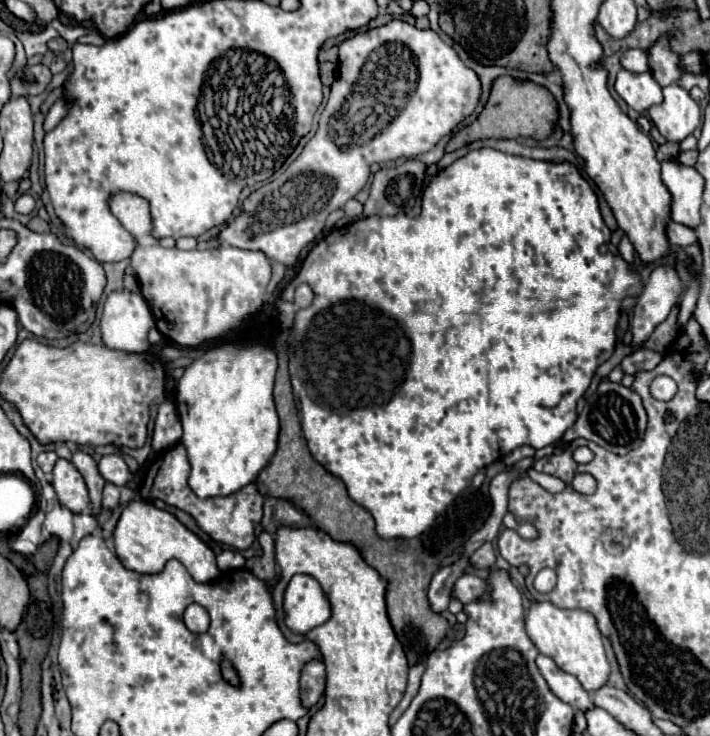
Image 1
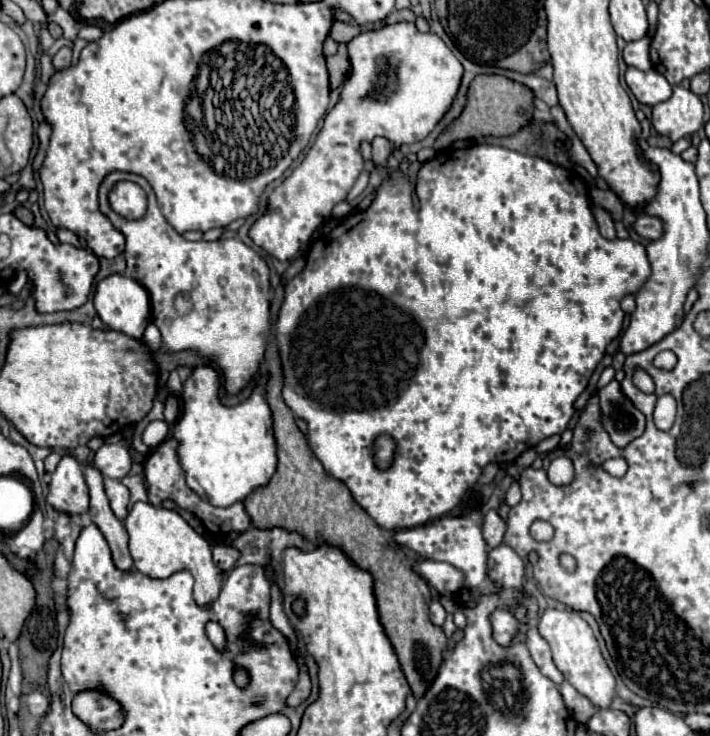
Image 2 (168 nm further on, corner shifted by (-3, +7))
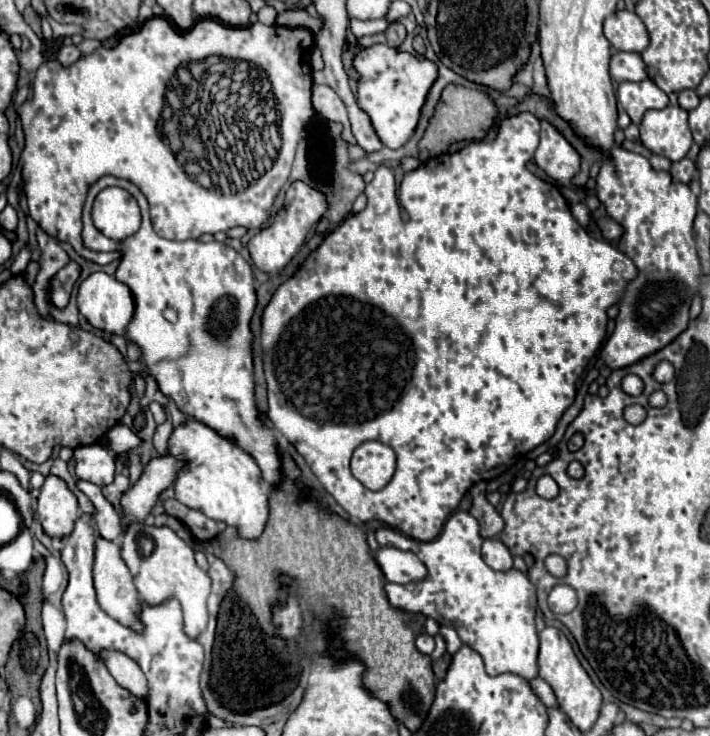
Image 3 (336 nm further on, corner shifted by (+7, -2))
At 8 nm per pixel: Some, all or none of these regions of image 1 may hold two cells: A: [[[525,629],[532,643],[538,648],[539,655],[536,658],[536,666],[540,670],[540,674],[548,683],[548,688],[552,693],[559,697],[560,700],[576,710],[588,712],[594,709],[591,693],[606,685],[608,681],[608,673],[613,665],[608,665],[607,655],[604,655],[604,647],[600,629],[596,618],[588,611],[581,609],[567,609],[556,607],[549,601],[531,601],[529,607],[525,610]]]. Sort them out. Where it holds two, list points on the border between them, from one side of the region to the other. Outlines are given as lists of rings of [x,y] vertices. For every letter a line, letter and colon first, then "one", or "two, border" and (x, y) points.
A: two, border (539, 654), (549, 656), (560, 668), (572, 674), (590, 694)

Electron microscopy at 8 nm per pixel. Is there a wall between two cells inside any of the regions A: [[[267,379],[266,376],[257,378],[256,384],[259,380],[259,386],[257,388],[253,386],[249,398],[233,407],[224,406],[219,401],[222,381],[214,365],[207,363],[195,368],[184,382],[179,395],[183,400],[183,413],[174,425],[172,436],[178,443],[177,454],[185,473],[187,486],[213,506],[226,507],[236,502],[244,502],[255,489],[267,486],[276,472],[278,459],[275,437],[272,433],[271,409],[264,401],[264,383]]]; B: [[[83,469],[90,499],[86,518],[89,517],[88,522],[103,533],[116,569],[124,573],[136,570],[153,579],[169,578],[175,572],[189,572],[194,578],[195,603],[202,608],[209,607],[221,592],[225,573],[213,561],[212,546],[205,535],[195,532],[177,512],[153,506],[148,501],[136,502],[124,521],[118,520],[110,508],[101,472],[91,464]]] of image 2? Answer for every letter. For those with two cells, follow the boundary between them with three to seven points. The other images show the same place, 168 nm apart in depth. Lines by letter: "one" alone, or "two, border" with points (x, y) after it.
A: one
B: two, border (124, 521), (128, 552), (133, 560), (133, 567), (135, 569)

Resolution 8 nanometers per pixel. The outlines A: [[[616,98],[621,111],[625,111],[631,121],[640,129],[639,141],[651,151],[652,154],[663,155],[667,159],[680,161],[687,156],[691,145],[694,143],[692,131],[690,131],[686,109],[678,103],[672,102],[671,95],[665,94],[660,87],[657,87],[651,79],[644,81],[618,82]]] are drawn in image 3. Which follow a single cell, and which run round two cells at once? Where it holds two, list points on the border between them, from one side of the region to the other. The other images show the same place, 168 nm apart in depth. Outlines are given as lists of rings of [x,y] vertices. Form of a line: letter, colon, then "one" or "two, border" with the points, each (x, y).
A: two, border (672, 102), (660, 109), (647, 110), (643, 114), (638, 126)

